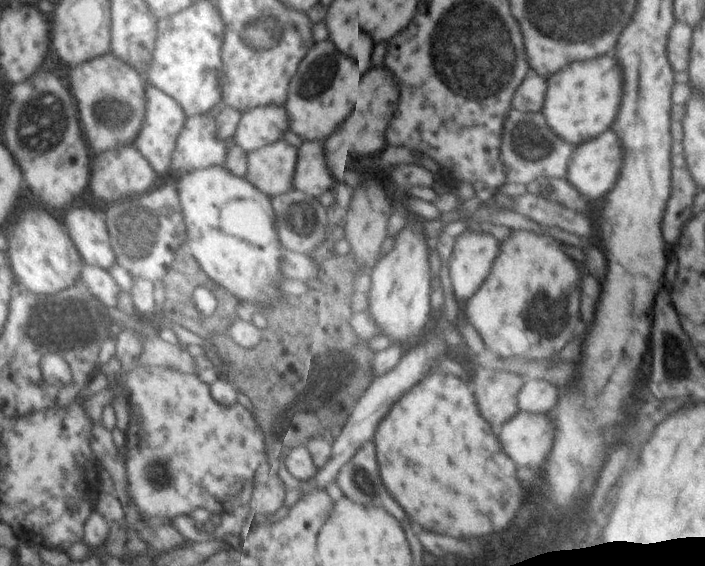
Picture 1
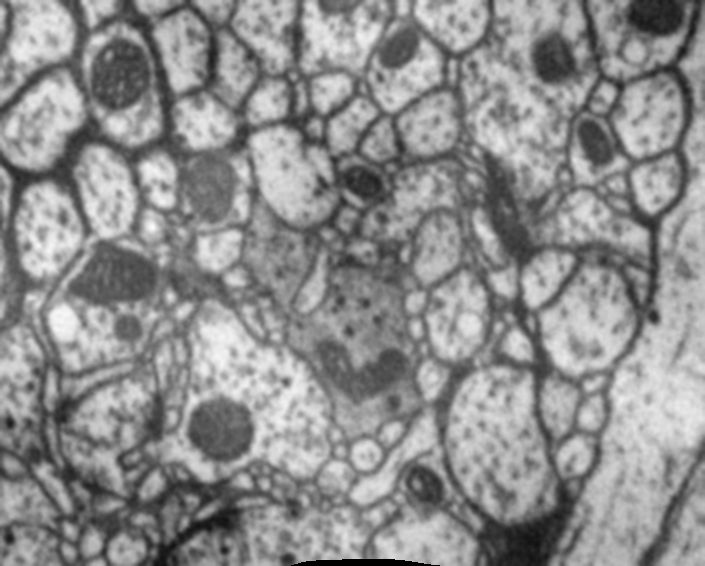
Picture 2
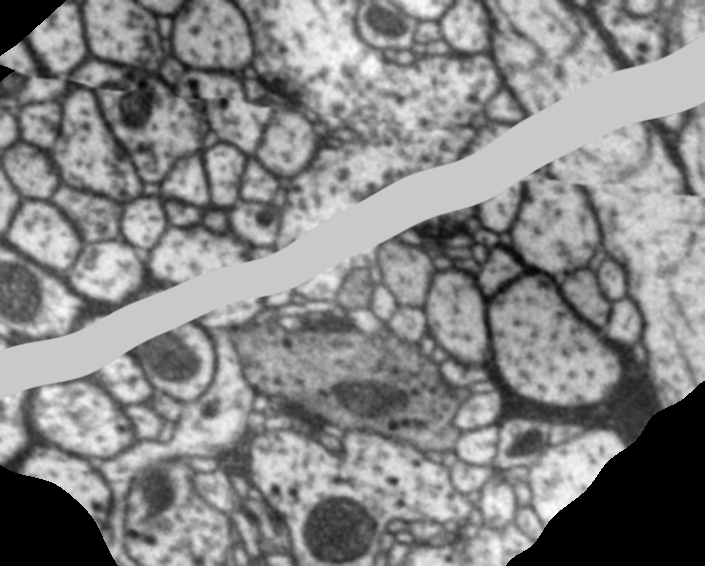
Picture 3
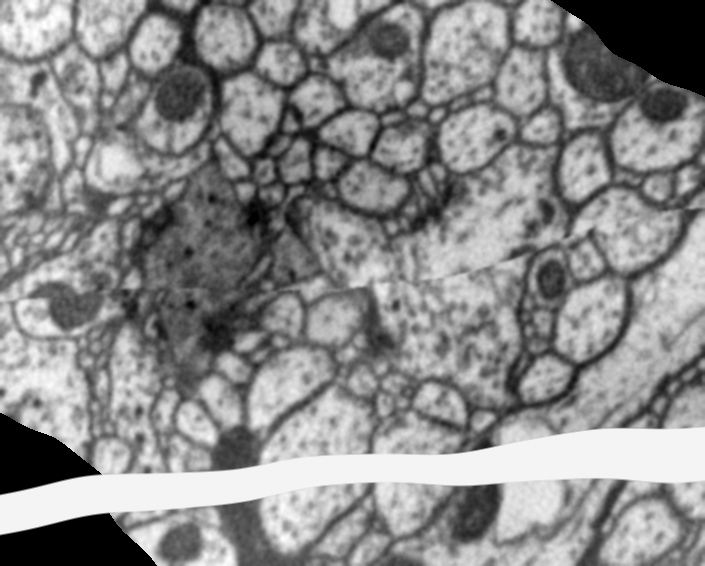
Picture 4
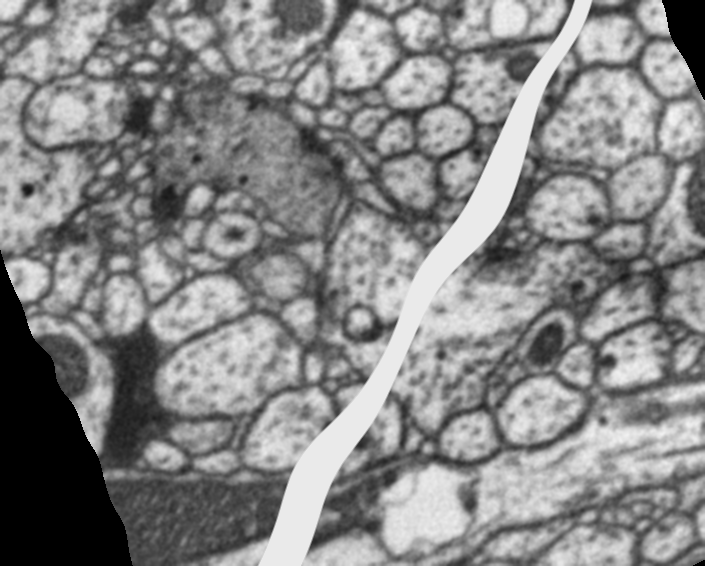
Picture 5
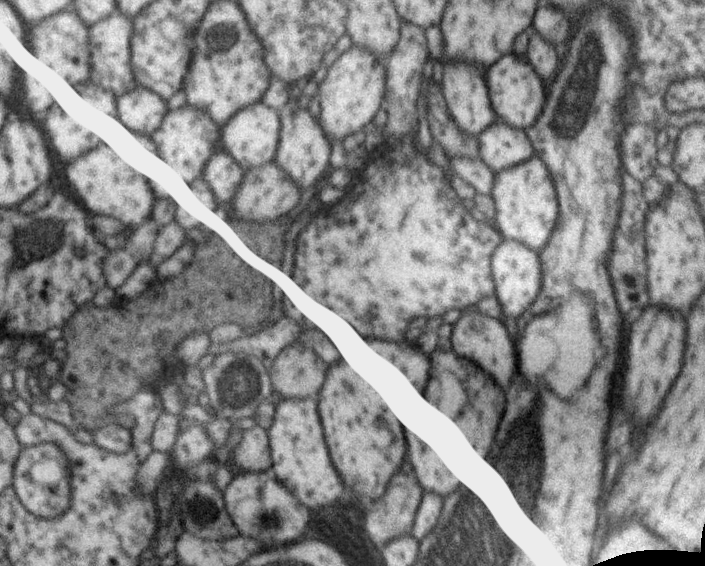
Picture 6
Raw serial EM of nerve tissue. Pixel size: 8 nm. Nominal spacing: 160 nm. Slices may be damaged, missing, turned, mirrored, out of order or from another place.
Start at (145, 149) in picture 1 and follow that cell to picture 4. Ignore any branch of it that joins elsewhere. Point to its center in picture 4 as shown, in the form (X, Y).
(273, 12)

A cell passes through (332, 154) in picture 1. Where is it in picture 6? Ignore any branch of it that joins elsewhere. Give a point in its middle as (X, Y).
(266, 195)

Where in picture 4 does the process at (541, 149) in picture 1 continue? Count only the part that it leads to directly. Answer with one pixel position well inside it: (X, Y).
(549, 281)

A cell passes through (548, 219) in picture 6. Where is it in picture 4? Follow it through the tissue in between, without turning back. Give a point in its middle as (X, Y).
(591, 318)

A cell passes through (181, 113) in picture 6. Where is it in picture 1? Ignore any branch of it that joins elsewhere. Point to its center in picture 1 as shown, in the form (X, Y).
(261, 126)

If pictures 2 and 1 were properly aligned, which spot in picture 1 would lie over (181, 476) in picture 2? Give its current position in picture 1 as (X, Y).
(107, 524)

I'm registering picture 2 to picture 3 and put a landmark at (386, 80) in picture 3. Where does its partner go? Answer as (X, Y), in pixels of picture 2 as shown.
(544, 184)

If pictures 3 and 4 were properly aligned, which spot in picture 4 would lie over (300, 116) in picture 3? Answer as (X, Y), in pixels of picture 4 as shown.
(425, 200)

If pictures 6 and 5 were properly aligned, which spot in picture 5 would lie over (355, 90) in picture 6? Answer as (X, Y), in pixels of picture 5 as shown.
(549, 208)

